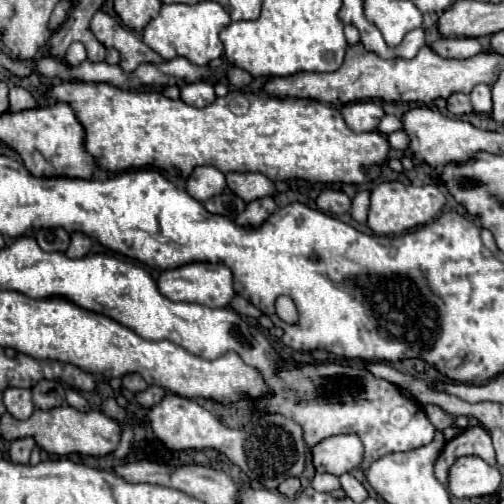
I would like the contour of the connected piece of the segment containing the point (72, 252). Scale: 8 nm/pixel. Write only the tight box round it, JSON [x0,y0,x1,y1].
[67,232,91,258]

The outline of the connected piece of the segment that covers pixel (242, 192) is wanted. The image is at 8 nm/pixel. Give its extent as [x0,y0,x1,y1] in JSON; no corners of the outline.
[225,172,273,202]

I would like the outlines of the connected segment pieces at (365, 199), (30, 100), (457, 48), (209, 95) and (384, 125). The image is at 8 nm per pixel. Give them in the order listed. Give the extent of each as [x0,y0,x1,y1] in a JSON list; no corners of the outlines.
[[351,190,369,224],[8,86,38,112],[431,38,483,58],[181,82,217,108],[377,116,401,134]]

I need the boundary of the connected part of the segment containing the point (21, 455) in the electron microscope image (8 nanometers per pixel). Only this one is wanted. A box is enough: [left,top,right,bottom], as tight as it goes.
[9,438,35,464]

